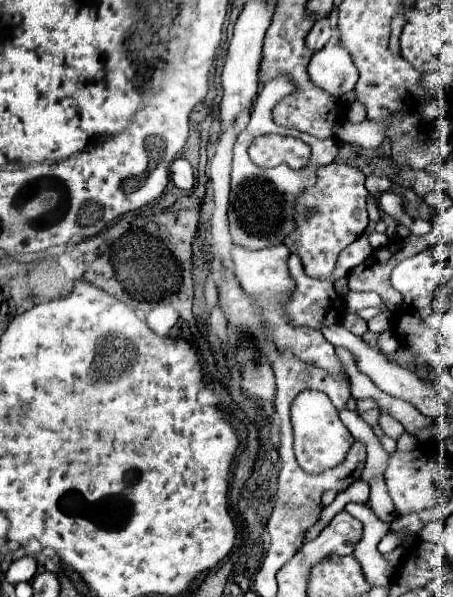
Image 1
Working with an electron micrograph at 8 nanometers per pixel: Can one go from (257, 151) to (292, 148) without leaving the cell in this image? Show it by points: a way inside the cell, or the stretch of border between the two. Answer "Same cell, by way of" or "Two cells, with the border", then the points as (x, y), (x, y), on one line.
Same cell, by way of (274, 141)

